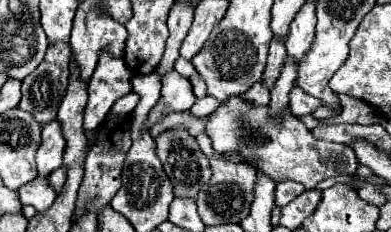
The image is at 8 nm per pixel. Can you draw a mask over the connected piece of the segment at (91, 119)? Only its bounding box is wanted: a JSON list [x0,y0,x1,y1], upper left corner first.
[84,51,132,129]

